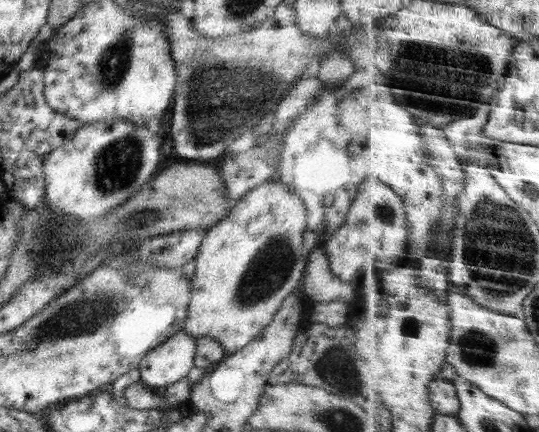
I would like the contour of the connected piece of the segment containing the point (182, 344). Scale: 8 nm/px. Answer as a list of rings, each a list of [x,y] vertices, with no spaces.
[[[185,330],[166,338],[158,347],[151,349],[139,363],[140,382],[152,390],[169,390],[172,384],[187,377],[195,366],[196,342]]]

